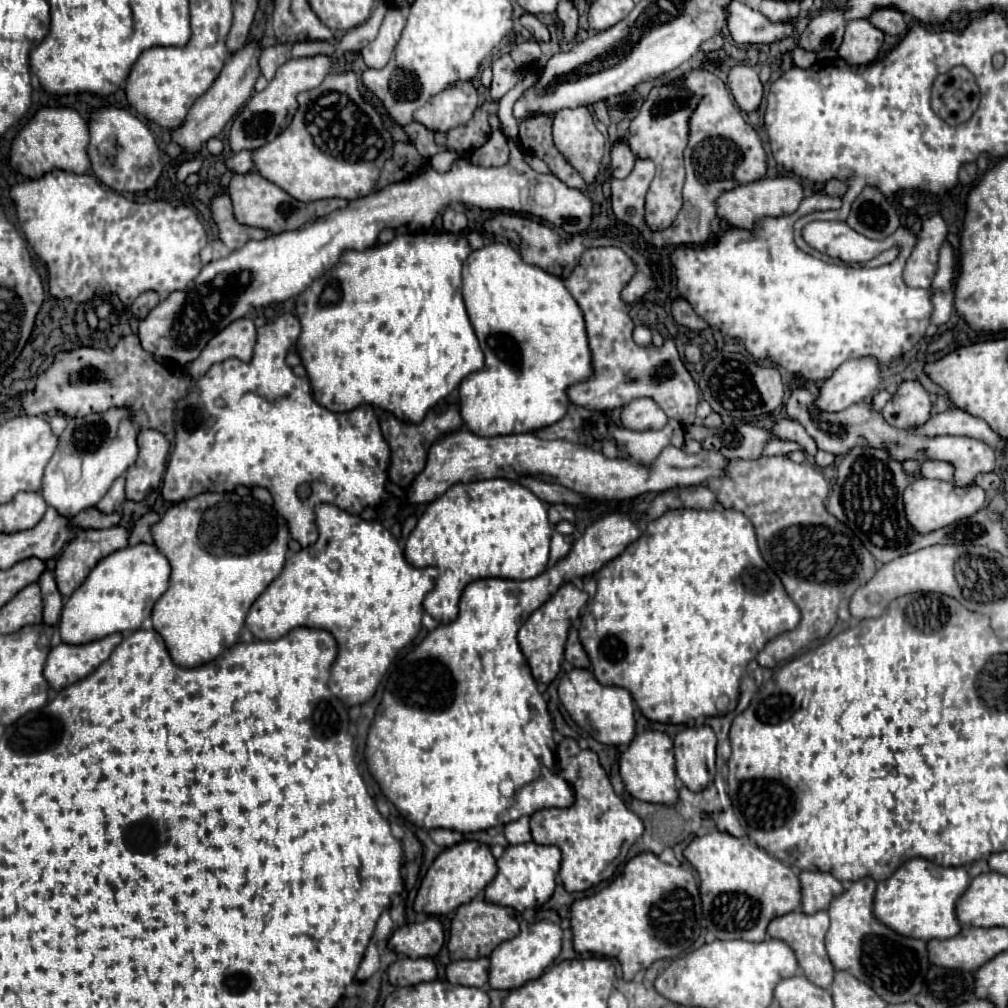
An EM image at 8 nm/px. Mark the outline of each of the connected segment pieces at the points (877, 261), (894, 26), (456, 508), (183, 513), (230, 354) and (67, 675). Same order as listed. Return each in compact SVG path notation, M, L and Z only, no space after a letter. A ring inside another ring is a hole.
M893 246L893 248L885 250L885 252L881 252L877 258L873 258L873 266L883 266L883 264L889 264L889 262L893 262L893 260L897 258L897 254L899 254L899 248L897 248L897 246Z
M885 8L885 10L877 10L869 22L873 26L877 26L879 30L883 30L885 34L891 34L891 36L897 36L897 34L903 34L907 30L907 24L903 20L903 14L893 10L893 8Z
M505 478L457 484L457 486L451 486L441 498L429 502L405 544L405 558L409 564L435 566L439 570L437 586L423 600L425 612L431 614L441 624L453 622L457 618L461 592L469 582L481 580L481 578L529 580L545 572L549 562L549 538L553 532L547 518L547 510L549 510L549 504L537 498L529 488L509 482Z
M205 492L205 494L199 494L199 496L193 496L193 498L187 498L187 500L181 500L177 502L175 506L171 506L165 516L151 528L153 532L153 538L155 538L155 544L157 548L167 556L169 564L171 564L171 582L169 582L169 590L157 600L155 608L153 608L153 628L163 636L165 644L167 644L167 650L173 658L173 662L181 668L193 668L193 666L201 666L205 662L211 662L213 658L217 658L221 654L221 650L233 646L239 642L241 638L241 630L245 626L245 618L247 618L247 612L249 612L249 606L253 606L253 602L259 598L261 590L265 590L265 586L269 586L269 582L273 582L273 578L277 578L277 574L281 574L281 566L285 564L285 554L287 554L287 542L289 542L289 526L285 522L285 518L281 514L277 514L271 506L251 498L251 496L239 496L239 494L233 494L233 492L223 492L223 494L211 494L211 492Z
M239 318L237 322L231 322L221 334L213 336L201 356L187 366L187 372L193 378L203 376L213 364L223 362L227 358L239 358L243 362L249 362L253 358L253 346L257 344L257 328L253 320Z
M115 632L101 640L79 646L61 642L49 652L43 676L47 678L53 690L61 690L69 684L75 684L77 680L89 676L101 662L105 662L121 640L123 636Z

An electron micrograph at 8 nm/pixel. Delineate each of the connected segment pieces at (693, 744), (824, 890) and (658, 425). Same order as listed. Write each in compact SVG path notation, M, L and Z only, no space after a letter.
M708 725L685 728L675 736L675 770L683 784L693 792L706 788L716 774L716 734Z
M801 872L799 874L801 888L803 888L803 912L815 914L819 910L829 910L829 902L843 894L843 884L833 878L829 872Z
M639 398L623 408L621 422L625 428L637 432L661 430L667 424L667 416L651 398Z

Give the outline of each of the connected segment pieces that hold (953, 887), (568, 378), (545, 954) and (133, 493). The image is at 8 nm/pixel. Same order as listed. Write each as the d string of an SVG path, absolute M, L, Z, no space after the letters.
M911 858L901 864L891 878L877 884L873 904L875 918L909 938L919 938L925 942L933 938L953 938L961 932L955 906L961 894L969 888L969 882L971 880L965 868L945 868L925 858Z
M489 244L463 264L467 314L485 352L485 368L459 386L461 416L473 434L523 434L557 424L569 410L569 386L593 376L585 320L563 280L529 266L510 244Z
M541 920L541 922L535 922L535 924L523 922L519 936L505 940L489 956L489 962L491 962L489 984L491 984L491 988L511 990L511 988L523 986L525 982L533 980L533 978L539 978L545 972L545 968L551 966L555 962L555 958L559 956L561 944L563 944L561 924L553 924L549 920Z
M141 430L139 432L139 458L127 470L125 494L129 500L143 500L149 492L153 492L165 474L167 456L171 450L171 442L159 430Z

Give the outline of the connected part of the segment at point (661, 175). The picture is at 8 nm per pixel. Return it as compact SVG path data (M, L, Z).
M669 80L665 84L653 86L649 96L631 118L629 132L625 134L631 152L639 154L641 158L651 158L657 166L657 174L647 190L645 200L645 222L651 230L665 230L665 226L671 226L673 218L677 218L681 210L681 188L685 180L683 150L689 142L689 118L693 116L693 110L699 102L701 96Z

